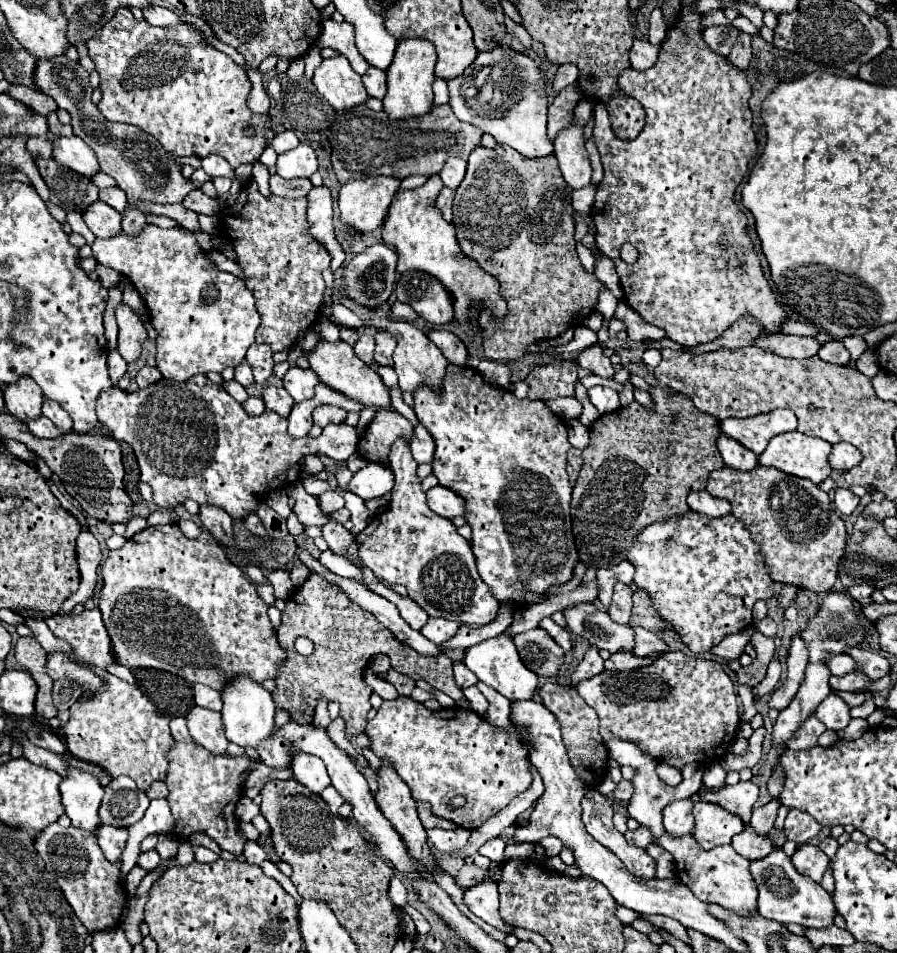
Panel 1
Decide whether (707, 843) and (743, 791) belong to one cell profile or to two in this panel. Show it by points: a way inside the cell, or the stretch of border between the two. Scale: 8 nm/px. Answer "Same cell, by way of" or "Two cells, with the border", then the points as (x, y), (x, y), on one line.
Two cells, with the border (702, 801), (716, 803), (718, 804), (718, 806), (723, 807), (724, 810), (730, 812), (730, 814), (739, 815), (739, 817), (743, 819), (745, 827)

